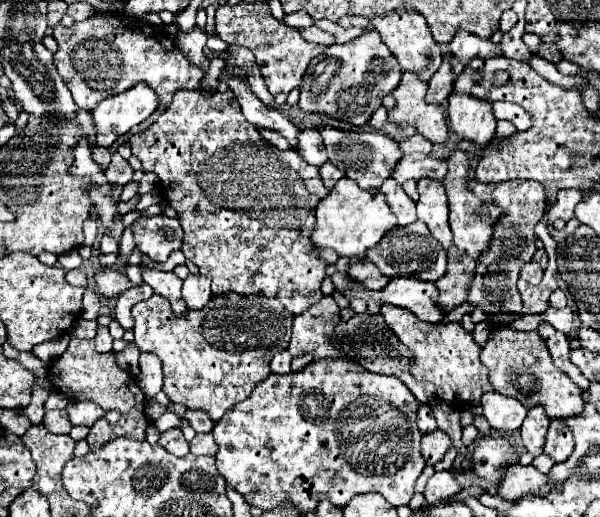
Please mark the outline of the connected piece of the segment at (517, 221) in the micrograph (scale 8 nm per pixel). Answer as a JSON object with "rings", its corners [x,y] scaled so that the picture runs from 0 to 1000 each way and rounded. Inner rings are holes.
{"rings":[[[785,348],[782,360],[805,387],[825,387],[825,395],[835,398],[842,414],[832,426],[832,437],[825,437],[825,460],[818,464],[818,484],[802,503],[808,511],[818,511],[822,530],[815,534],[795,530],[788,538],[778,584],[788,596],[812,600],[815,607],[828,600],[868,603],[872,588],[868,588],[868,573],[862,561],[865,511],[872,515],[872,507],[882,507],[895,484],[890,441],[908,410],[908,368],[898,352],[885,352],[885,348],[848,348],[848,352],[832,352],[832,356],[805,356],[805,352]],[[825,511],[832,515],[832,522],[825,518]]]}

